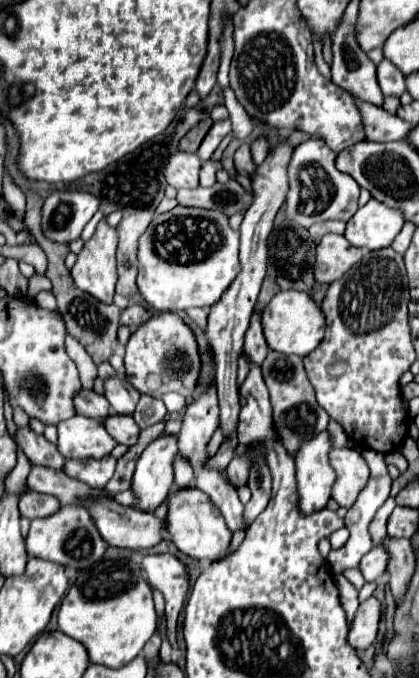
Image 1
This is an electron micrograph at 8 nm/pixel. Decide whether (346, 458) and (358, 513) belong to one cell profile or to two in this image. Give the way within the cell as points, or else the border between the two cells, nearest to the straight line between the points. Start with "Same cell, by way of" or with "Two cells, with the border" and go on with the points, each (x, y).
Two cells, with the border (348, 509), (357, 501), (358, 495), (365, 488), (370, 478), (368, 464), (364, 457), (362, 457), (360, 449)

